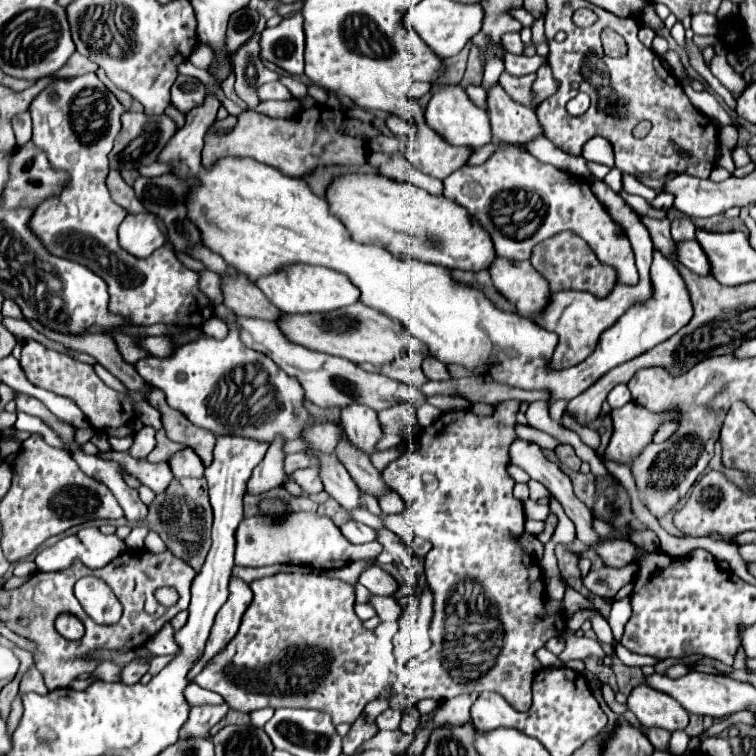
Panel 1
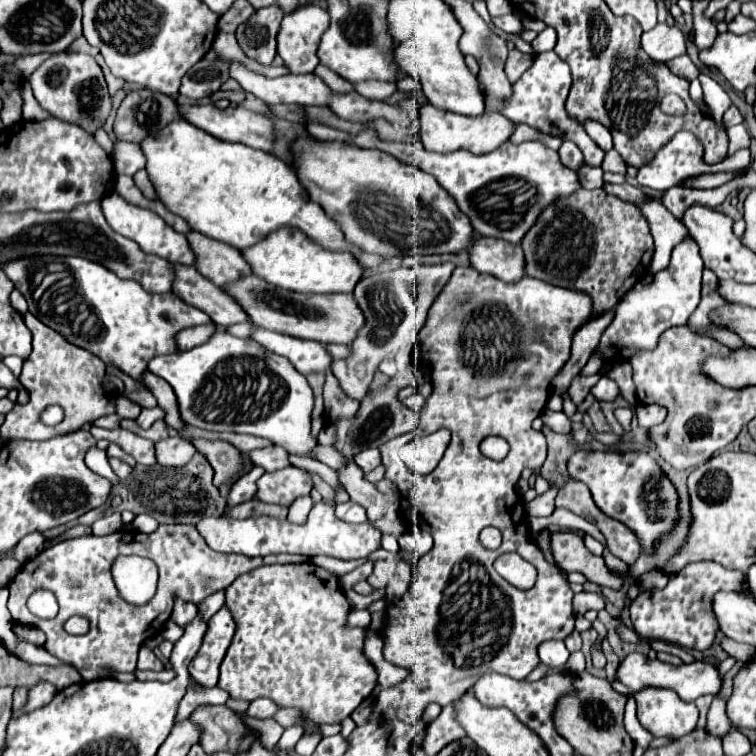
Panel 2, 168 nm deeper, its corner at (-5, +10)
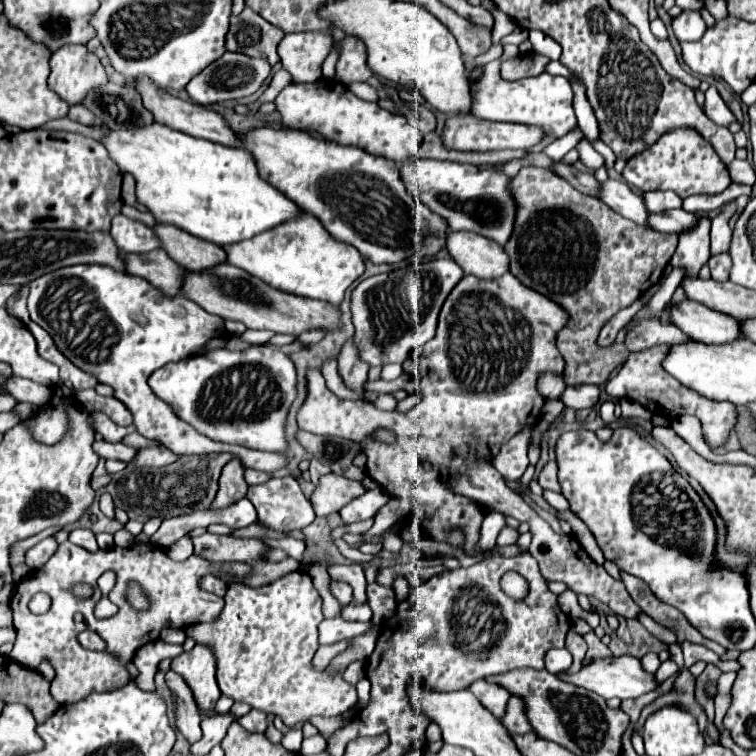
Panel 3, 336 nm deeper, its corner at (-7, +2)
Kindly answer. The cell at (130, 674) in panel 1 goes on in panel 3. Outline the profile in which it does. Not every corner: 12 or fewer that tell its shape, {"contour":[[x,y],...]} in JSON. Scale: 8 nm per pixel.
{"contour":[[175,672],[165,684],[177,696],[175,730],[201,738],[201,714],[189,686]]}

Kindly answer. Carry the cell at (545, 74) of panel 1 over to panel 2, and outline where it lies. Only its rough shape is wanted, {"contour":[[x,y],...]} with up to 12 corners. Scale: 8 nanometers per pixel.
{"contour":[[537,54],[501,110],[575,142],[589,166],[605,152],[565,112],[569,66]]}

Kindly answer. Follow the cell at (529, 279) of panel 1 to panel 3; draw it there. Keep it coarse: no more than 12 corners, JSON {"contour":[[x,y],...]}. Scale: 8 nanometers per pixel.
{"contour":[[449,232],[447,252],[465,274],[509,272],[503,246],[475,232]]}

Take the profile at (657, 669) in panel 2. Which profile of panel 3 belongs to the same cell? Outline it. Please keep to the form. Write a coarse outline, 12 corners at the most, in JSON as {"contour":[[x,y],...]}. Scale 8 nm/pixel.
{"contour":[[633,656],[593,658],[557,678],[605,700],[659,686]]}

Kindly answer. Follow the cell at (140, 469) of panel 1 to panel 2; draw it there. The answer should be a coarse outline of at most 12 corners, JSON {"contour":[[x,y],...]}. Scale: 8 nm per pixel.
{"contour":[[91,426],[95,440],[109,440],[137,464],[155,466],[155,444],[129,430]]}

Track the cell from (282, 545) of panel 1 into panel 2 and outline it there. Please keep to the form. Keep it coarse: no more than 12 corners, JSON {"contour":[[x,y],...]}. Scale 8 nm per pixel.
{"contour":[[315,502],[287,518],[201,518],[217,552],[353,560],[381,548],[373,524],[345,524]]}

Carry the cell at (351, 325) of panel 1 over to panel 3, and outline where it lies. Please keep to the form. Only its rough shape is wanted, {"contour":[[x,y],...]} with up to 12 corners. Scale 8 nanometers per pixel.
{"contour":[[223,262],[183,296],[253,330],[339,326],[323,300],[285,294]]}

